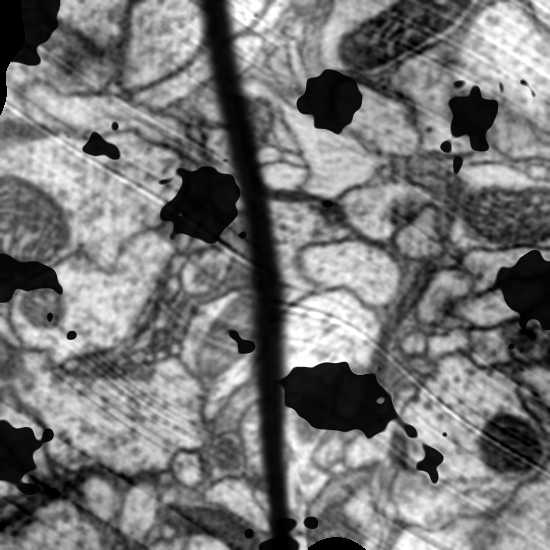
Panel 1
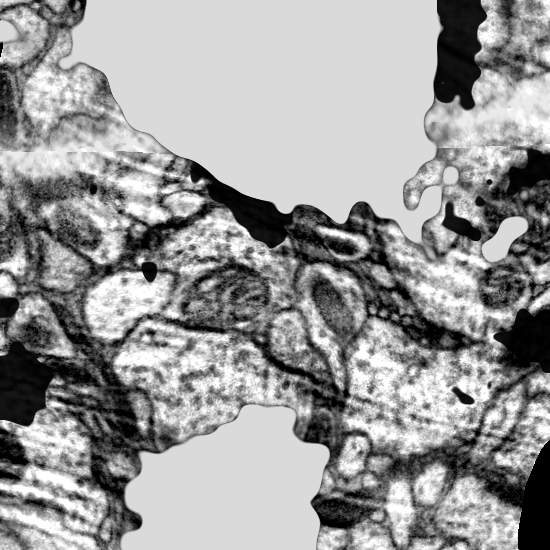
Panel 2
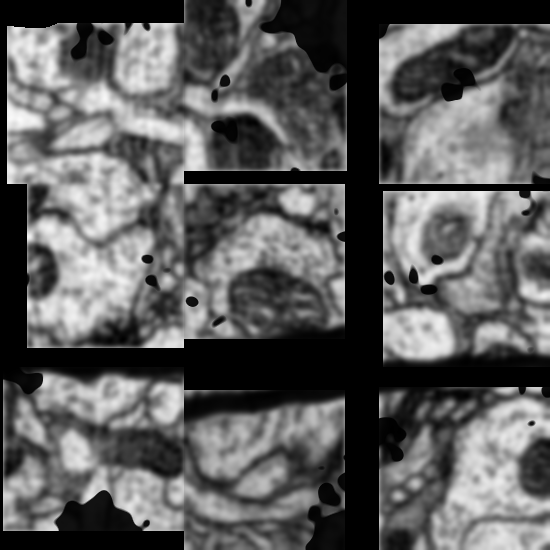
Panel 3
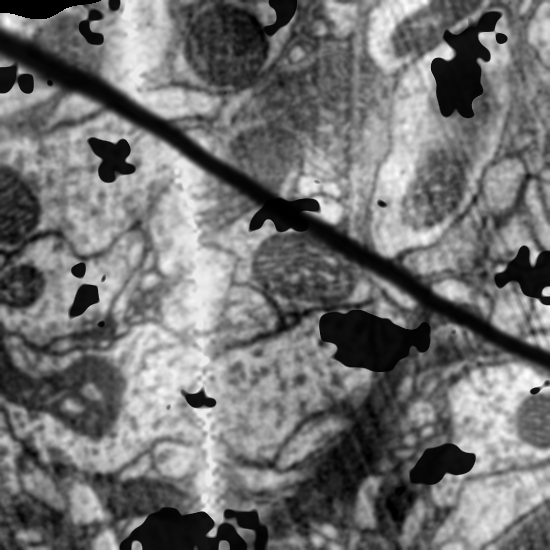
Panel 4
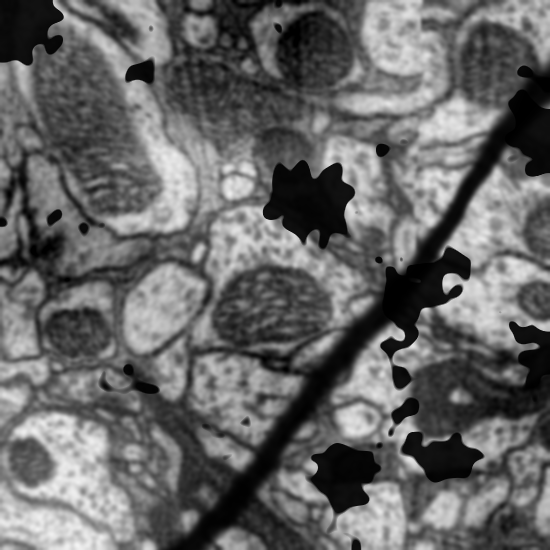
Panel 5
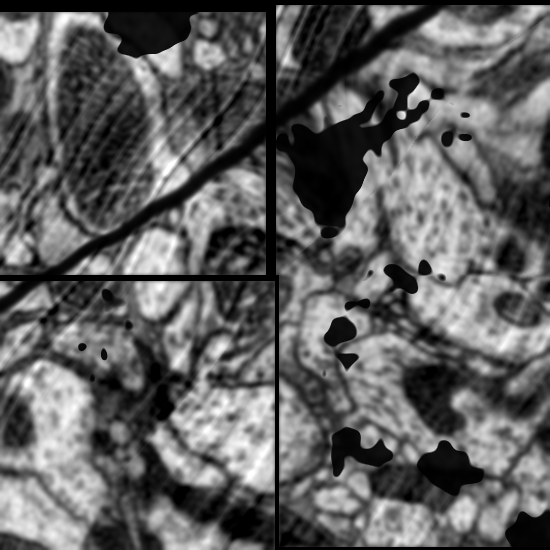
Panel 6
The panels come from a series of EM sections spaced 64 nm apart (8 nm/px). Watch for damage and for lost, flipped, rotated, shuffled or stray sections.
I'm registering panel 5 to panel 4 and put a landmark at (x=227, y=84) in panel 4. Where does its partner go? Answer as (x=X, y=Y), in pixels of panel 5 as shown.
(x=312, y=87)

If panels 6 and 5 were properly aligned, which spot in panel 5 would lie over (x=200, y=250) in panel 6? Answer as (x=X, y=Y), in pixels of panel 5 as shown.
(x=213, y=295)

